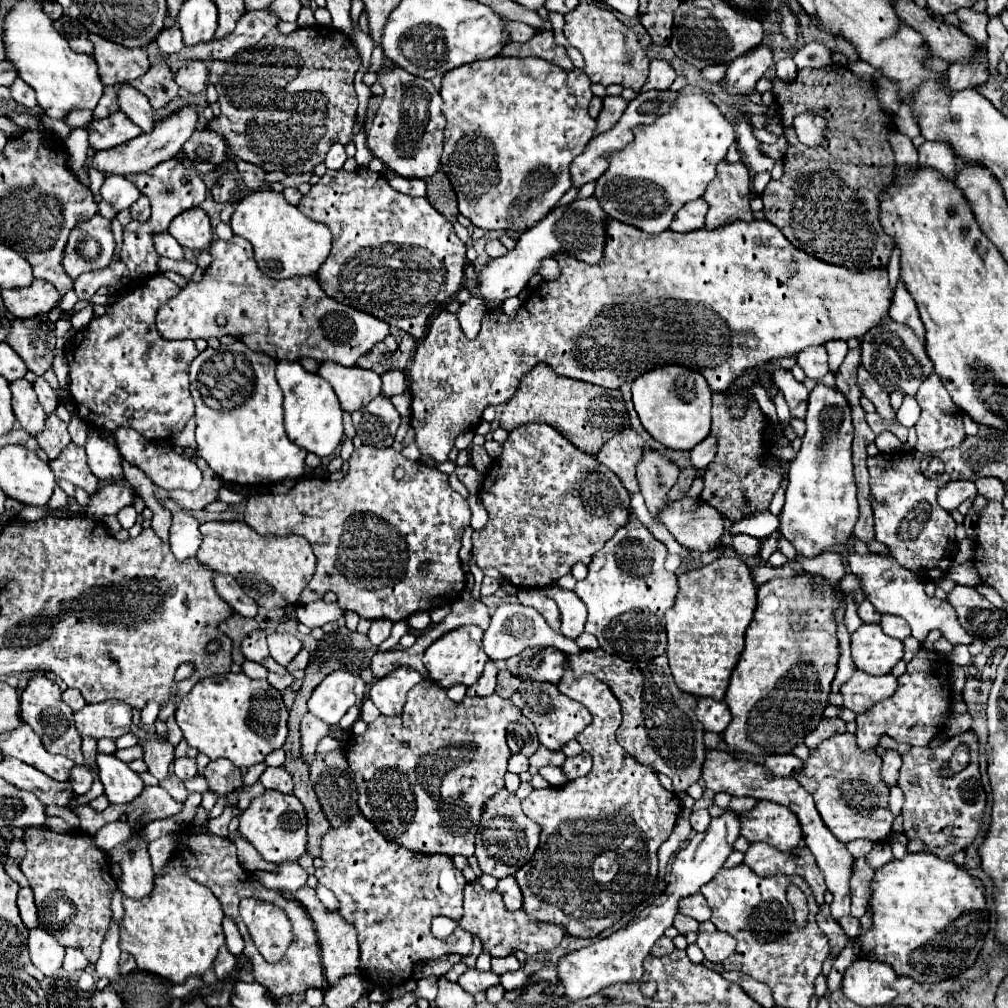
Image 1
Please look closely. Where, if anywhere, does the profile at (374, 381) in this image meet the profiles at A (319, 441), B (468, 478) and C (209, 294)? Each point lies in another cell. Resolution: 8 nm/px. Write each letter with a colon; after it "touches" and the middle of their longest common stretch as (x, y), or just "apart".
A: touches (331, 388)
B: apart
C: touches (338, 363)

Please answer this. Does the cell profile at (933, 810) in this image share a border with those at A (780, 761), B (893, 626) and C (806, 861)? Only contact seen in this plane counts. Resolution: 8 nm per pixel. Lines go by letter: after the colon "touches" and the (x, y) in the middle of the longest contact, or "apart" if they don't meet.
A: apart
B: apart
C: apart

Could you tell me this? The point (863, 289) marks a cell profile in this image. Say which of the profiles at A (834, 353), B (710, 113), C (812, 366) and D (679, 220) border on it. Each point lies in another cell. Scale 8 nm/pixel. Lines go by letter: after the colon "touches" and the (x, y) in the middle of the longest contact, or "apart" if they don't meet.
A: touches (835, 339)
B: touches (637, 227)
C: touches (810, 346)
D: touches (685, 232)

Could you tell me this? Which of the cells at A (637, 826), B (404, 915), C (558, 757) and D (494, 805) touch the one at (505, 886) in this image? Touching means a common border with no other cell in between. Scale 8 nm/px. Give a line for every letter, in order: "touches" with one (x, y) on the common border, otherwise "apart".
A: touches (520, 889)
B: apart
C: apart
D: touches (506, 876)

